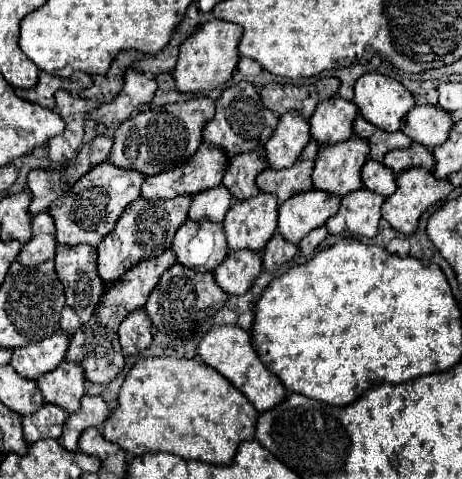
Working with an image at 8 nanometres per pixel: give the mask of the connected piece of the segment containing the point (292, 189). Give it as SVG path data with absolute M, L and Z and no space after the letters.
M311 139L293 167L289 167L289 169L271 169L269 167L263 173L259 173L257 175L257 187L261 191L277 195L279 203L289 199L291 195L313 189L311 171L313 171L317 149L319 149L319 143L315 139Z

